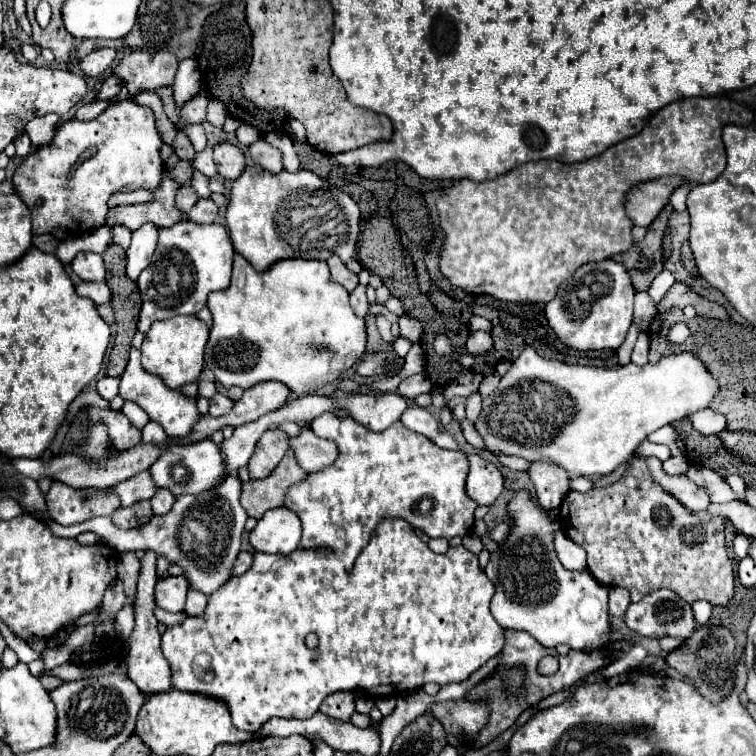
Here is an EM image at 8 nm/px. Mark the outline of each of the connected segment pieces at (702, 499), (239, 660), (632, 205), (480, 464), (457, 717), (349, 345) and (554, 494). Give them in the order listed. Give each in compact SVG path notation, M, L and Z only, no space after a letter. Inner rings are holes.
M645 458L655 482L659 482L669 494L673 494L683 506L687 506L691 512L699 512L699 510L707 510L707 506L711 504L709 494L703 486L697 486L693 480L689 480L685 474L681 476L667 476L663 472L663 468L659 466L657 458Z
M385 520L377 526L371 542L367 544L367 548L363 548L363 552L355 560L355 566L351 568L351 572L347 572L343 568L343 562L335 552L325 550L325 548L319 548L319 550L299 548L287 556L255 552L253 566L243 576L233 576L227 584L223 584L223 588L213 592L213 596L209 598L207 608L201 616L187 616L181 624L165 630L163 654L171 662L175 690L213 696L215 700L221 700L229 708L229 712L233 716L233 724L239 730L257 732L273 716L311 718L319 710L321 702L329 694L339 692L339 690L359 690L359 692L367 692L373 696L379 696L379 694L381 696L383 694L385 696L401 696L403 692L421 688L427 682L437 682L443 686L449 682L467 680L475 670L479 670L487 660L497 656L503 648L503 640L505 640L503 628L495 622L495 618L491 616L491 610L489 610L489 602L493 598L493 592L495 592L495 588L493 588L491 580L485 576L485 572L479 568L475 554L471 554L463 546L449 548L447 554L435 554L435 552L431 552L431 548L425 542L421 542L421 538L415 534L415 530L405 520ZM309 632L315 632L319 636L317 648L305 646L305 636Z
M665 176L659 180L643 182L627 194L627 216L633 220L635 226L649 226L655 216L665 208L669 196L675 188L685 182L681 176Z
M467 454L469 474L467 474L467 494L477 504L491 506L503 490L503 476L495 464L481 458L479 454Z
M467 700L433 704L433 714L449 734L465 736L467 740L475 736L489 720L487 704L467 702Z
M235 256L235 264L233 264L233 278L231 278L231 286L223 292L211 292L209 294L209 310L213 314L213 330L207 342L207 350L205 350L205 364L207 368L213 370L213 374L217 376L217 380L231 388L231 386L239 386L243 390L251 388L257 382L265 382L265 380L277 380L283 382L289 390L293 390L297 396L305 396L311 392L317 392L319 388L327 386L329 382L337 380L341 374L345 374L355 362L361 360L363 352L365 352L365 344L367 344L367 332L365 332L365 320L355 316L351 304L349 304L349 296L345 292L343 286L335 284L329 276L329 268L325 262L321 260L281 260L277 264L273 264L267 272L255 272L255 268L241 256Z
M533 462L529 468L529 476L533 480L539 504L547 509L559 508L571 488L569 474L555 464Z

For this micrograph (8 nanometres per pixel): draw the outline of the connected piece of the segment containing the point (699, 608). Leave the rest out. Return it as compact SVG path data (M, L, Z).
M699 600L693 604L693 614L697 616L697 624L707 624L711 618L711 604L705 600Z

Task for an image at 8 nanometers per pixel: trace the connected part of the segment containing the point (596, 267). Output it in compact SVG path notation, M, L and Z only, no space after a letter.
M603 260L581 266L569 280L565 280L557 296L545 306L549 326L557 338L575 350L617 350L633 320L633 286L623 264Z

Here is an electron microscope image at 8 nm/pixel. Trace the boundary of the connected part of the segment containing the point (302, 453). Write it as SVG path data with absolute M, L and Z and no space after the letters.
M309 426L301 428L297 436L289 436L289 448L305 472L319 472L337 458L337 446L327 438L315 436Z

